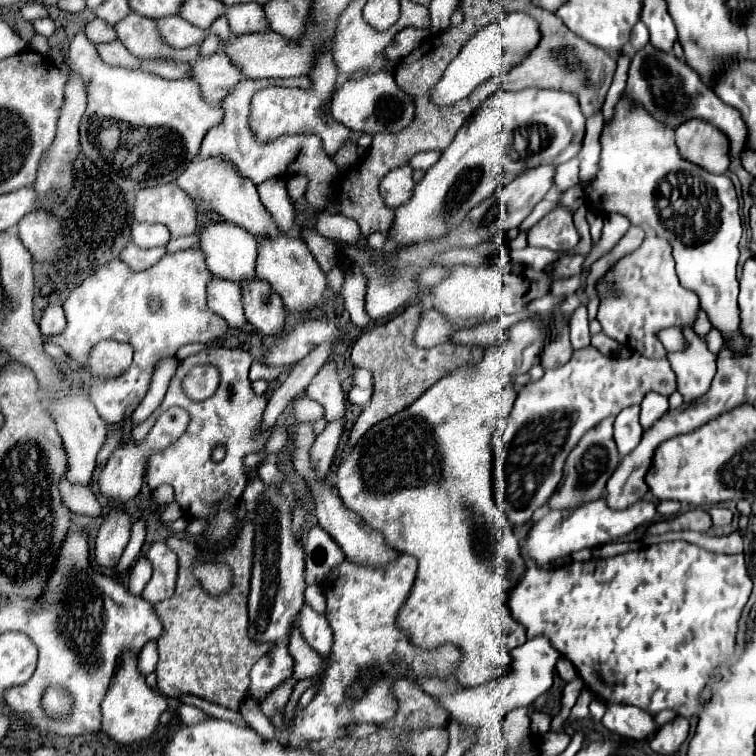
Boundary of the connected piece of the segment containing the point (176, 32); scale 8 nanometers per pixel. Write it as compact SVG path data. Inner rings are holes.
M179 16L159 18L157 28L159 28L159 36L163 38L163 42L169 44L171 48L177 48L177 50L193 46L193 44L205 40L205 32L201 28L185 22Z

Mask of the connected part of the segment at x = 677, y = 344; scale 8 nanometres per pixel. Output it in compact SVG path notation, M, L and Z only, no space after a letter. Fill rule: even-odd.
M667 328L667 330L661 330L659 340L663 342L663 346L665 346L667 350L681 350L681 348L685 346L683 334L681 334L679 328Z

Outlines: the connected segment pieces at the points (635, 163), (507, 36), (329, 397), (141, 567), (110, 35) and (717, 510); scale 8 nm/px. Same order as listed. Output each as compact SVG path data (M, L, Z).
M627 92L621 94L617 106L615 106L615 114L611 120L605 122L603 132L599 136L601 142L601 160L599 160L599 170L595 180L591 180L591 196L595 196L599 200L601 212L603 214L621 214L625 218L629 218L629 222L633 226L641 226L641 228L649 228L655 232L655 236L659 238L667 238L667 242L671 242L673 248L673 258L675 258L675 268L677 268L677 276L681 280L681 284L689 290L693 290L699 300L701 300L701 308L707 312L709 320L713 326L717 326L723 334L735 334L737 326L739 326L739 310L737 310L737 292L739 292L739 284L737 284L737 276L735 276L735 268L737 268L737 258L739 258L739 240L741 240L741 218L739 218L739 202L737 202L737 194L733 188L733 182L727 176L715 176L707 170L703 170L701 166L695 166L693 162L687 162L685 158L681 158L677 146L675 146L675 130L671 130L669 126L663 126L663 122L655 122L655 118L651 118L651 114L647 114L647 110L643 110L643 106L631 106L631 98L627 98Z
M515 12L487 24L483 30L479 30L473 38L469 39L471 44L463 46L453 62L447 66L437 86L429 90L431 102L441 108L467 98L479 84L483 84L491 76L517 68L535 50L535 46L539 46L539 38L541 38L539 22L535 22L535 18L523 12Z
M327 362L325 366L321 366L317 376L309 384L307 394L313 400L319 400L319 404L325 408L327 420L341 418L341 414L345 412L345 396L341 390L341 382L339 382L335 362Z
M141 556L137 560L137 564L135 564L135 568L131 570L131 578L129 578L129 590L131 590L131 594L139 596L149 580L151 580L151 562L147 562L147 558Z
M93 18L93 20L87 22L87 26L85 26L85 36L87 36L93 44L97 44L97 42L111 42L111 40L117 38L113 26L107 24L107 22L103 22L101 18Z
M713 506L711 510L709 510L709 514L711 514L711 518L713 518L713 522L715 524L731 524L731 520L733 520L733 512L731 510L727 510L727 508L721 508L721 506Z

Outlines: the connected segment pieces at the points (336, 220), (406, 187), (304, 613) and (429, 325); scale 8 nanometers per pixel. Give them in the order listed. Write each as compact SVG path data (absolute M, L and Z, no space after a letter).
M325 210L318 214L316 230L325 238L338 239L348 244L361 239L360 229L355 221L341 214L329 214Z
M401 166L387 172L385 178L381 180L381 196L389 208L397 208L409 200L413 190L411 174L413 174L411 166Z
M307 602L303 604L303 610L299 612L299 630L307 638L309 646L317 650L319 654L329 654L333 646L333 630L325 616L317 614Z
M427 308L417 324L417 330L415 330L415 346L421 346L421 348L433 348L437 344L443 344L447 342L447 338L459 328L451 326L437 310L433 308Z

